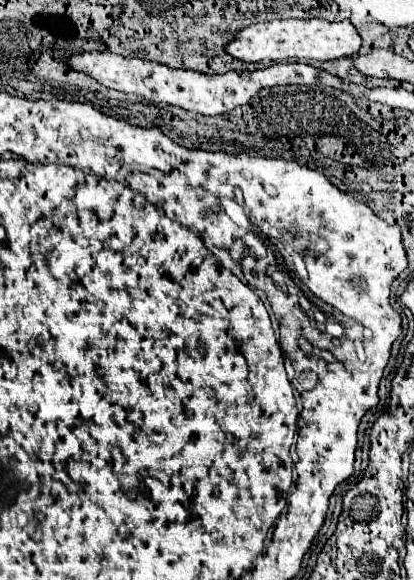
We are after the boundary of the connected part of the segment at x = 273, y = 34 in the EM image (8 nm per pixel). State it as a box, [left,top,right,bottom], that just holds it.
[226,19,362,63]

